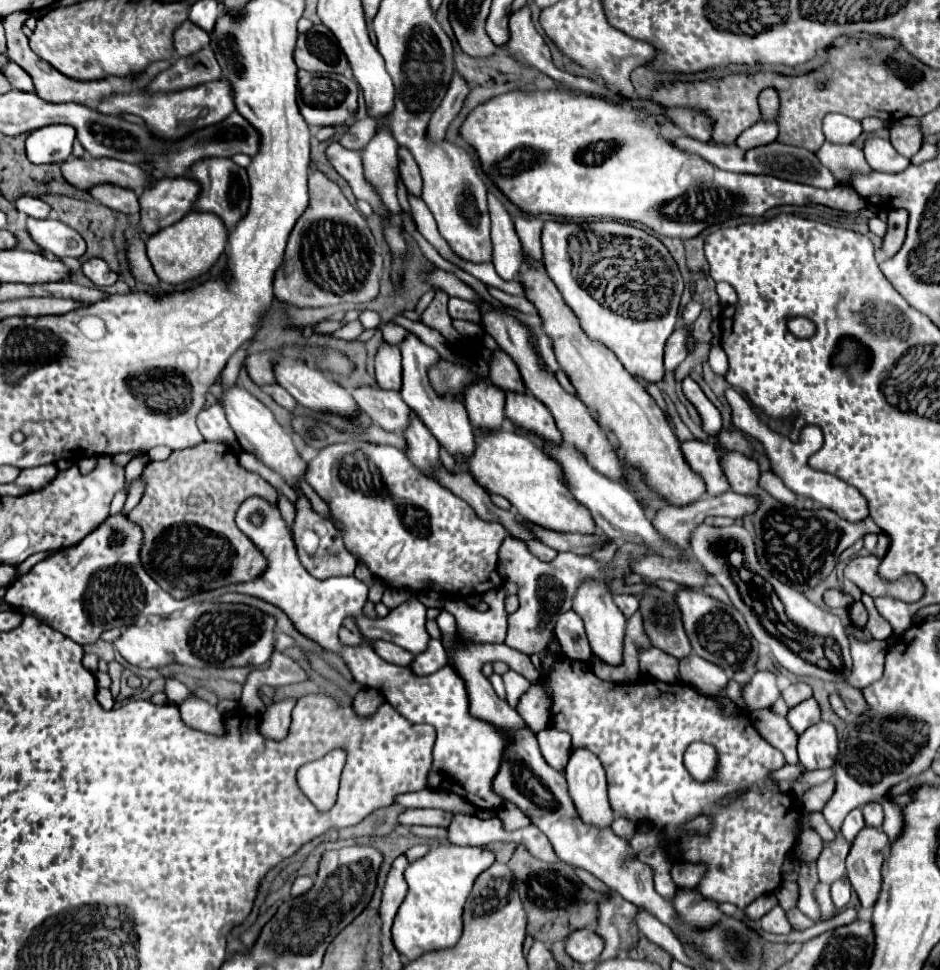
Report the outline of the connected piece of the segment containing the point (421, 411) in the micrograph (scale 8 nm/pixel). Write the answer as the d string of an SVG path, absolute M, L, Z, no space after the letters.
M411 332L399 344L399 350L403 354L403 390L401 390L403 400L423 420L423 424L431 430L431 434L439 440L439 444L447 448L447 452L451 456L463 454L469 458L475 450L475 436L473 436L473 426L469 422L465 406L459 406L459 402L447 402L447 398L439 398L439 394L435 394L435 388L431 386L431 382L427 378L427 370L431 366L435 366L435 362L439 362L437 350L423 344Z

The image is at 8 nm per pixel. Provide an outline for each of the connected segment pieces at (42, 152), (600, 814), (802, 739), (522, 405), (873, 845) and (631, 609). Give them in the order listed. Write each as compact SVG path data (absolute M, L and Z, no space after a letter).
M45 126L27 136L27 158L35 164L63 164L73 150L71 126Z
M587 748L573 750L565 766L565 778L581 820L593 826L611 826L613 810L607 800L605 770L599 758Z
M817 722L799 736L799 762L807 770L831 768L837 756L837 732L829 722Z
M505 394L505 416L519 428L539 434L545 442L561 444L561 432L551 418L551 412L533 394Z
M865 826L853 840L847 856L847 878L855 888L863 908L871 908L877 902L881 890L881 866L889 838L877 830Z
M627 594L615 596L613 602L619 606L619 610L625 614L625 618L631 618L637 612L637 608L639 608L639 600L635 596L627 596Z

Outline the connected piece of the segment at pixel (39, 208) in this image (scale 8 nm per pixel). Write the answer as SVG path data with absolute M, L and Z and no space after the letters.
M21 196L19 200L15 200L13 206L17 212L23 212L31 218L47 218L47 214L51 212L51 206L47 206L39 198L31 198L31 196Z

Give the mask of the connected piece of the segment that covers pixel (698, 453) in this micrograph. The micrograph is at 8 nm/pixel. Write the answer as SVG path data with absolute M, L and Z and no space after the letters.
M685 440L681 444L683 456L689 462L689 466L699 472L707 484L707 494L717 496L729 490L727 476L723 474L717 446L703 440Z

